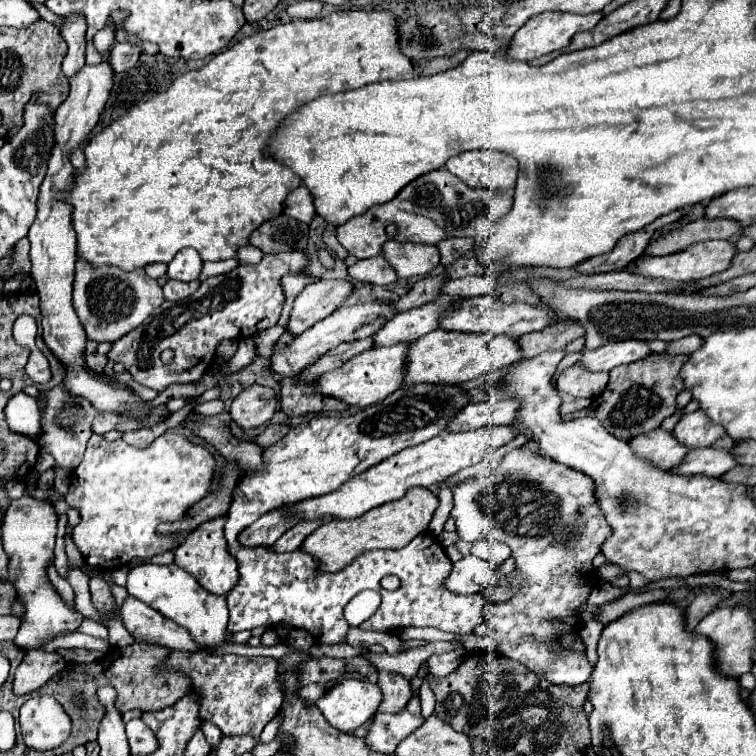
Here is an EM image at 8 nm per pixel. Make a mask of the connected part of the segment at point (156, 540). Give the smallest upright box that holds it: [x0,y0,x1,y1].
[66,432,214,570]

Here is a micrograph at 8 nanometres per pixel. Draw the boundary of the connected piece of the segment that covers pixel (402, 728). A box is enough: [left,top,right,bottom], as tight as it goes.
[364,696,424,754]

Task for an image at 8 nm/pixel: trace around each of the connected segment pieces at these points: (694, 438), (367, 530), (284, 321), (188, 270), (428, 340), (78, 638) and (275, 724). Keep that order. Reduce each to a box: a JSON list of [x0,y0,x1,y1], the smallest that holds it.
[[674,410,726,448],[300,486,438,572],[280,274,314,328],[168,248,202,280],[404,328,522,384],[46,632,110,652],[260,714,282,742]]

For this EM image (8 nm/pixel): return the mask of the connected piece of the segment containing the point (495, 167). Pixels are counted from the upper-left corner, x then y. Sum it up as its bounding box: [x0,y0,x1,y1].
[446,150,518,190]

